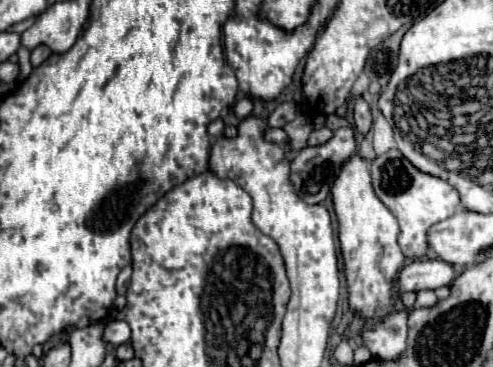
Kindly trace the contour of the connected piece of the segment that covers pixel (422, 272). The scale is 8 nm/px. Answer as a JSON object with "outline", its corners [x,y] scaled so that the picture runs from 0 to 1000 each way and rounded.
{"outline":[[[866,700],[866,706],[842,706],[830,722],[822,722],[809,738],[809,793],[854,793],[854,787],[886,787],[899,777],[915,777],[923,755],[919,722],[886,706],[886,700]]]}

